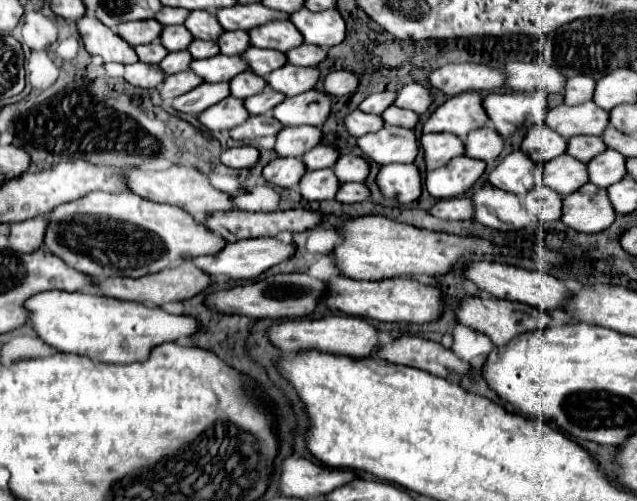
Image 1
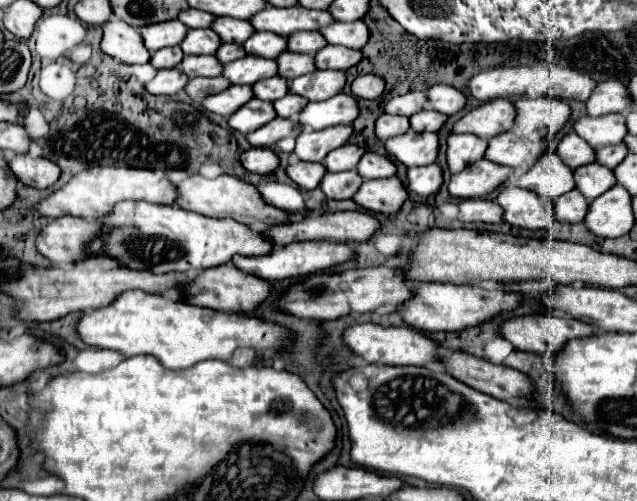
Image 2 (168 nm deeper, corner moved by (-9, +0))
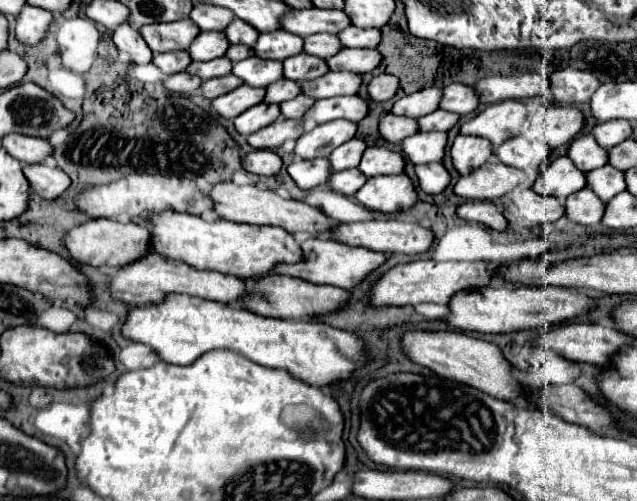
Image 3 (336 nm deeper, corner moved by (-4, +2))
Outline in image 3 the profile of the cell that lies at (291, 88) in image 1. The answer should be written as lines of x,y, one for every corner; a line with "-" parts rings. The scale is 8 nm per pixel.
327,72
315,80
301,82
301,92
319,100
319,98
333,98
355,94
361,84
361,76
353,72

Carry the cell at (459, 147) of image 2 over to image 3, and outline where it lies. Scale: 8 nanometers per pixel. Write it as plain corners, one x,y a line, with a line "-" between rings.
459,134
451,146
451,160
459,174
469,174
471,170
483,166
493,156
491,142
477,136

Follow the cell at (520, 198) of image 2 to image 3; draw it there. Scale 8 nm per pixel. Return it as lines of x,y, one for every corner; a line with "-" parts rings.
517,188
507,196
507,208
519,220
533,224
555,222
563,216
563,202
551,196
535,194
531,188

